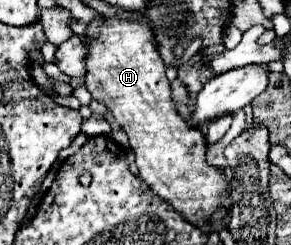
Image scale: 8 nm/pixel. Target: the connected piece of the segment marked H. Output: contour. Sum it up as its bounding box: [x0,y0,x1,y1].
[83,17,227,227]

